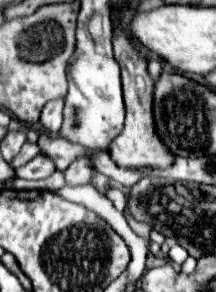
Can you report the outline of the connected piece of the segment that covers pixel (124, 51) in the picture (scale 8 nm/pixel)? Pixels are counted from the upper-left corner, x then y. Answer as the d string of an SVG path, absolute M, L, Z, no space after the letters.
M115 30L113 50L115 50L115 60L121 66L123 98L125 98L127 116L125 116L125 128L113 140L109 154L111 154L113 162L123 168L137 168L137 170L141 170L141 168L169 168L169 164L173 164L173 160L175 160L175 154L169 152L169 148L165 148L165 144L161 144L161 140L157 140L157 132L153 130L153 88L155 88L155 82L147 74L147 60L143 60L143 56L135 48L135 44L119 30Z

